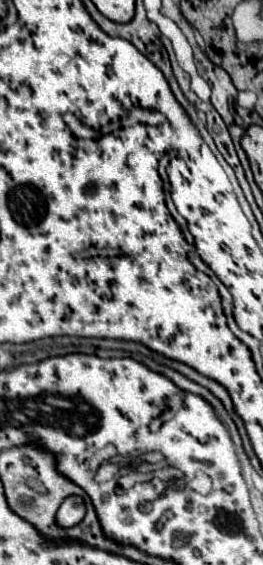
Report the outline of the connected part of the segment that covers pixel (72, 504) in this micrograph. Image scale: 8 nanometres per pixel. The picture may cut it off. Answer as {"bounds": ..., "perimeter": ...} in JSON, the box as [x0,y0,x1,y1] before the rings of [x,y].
{"bounds":[57,497,85,527],"perimeter":[[[69,497],[57,511],[57,523],[61,527],[73,527],[85,517],[85,501],[81,497]]]}

